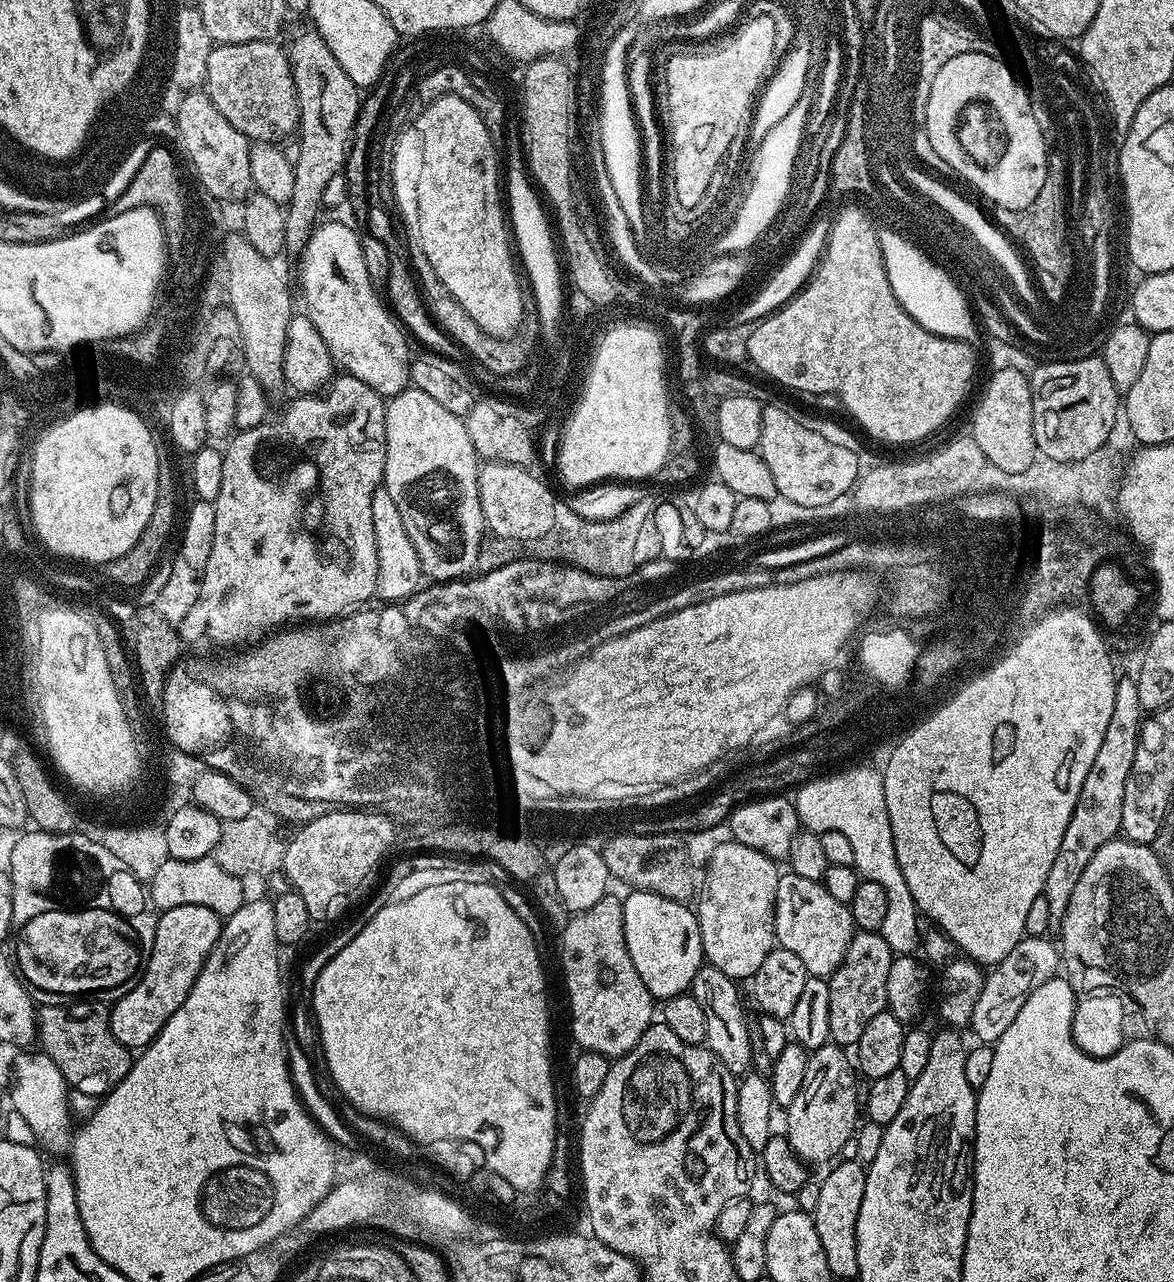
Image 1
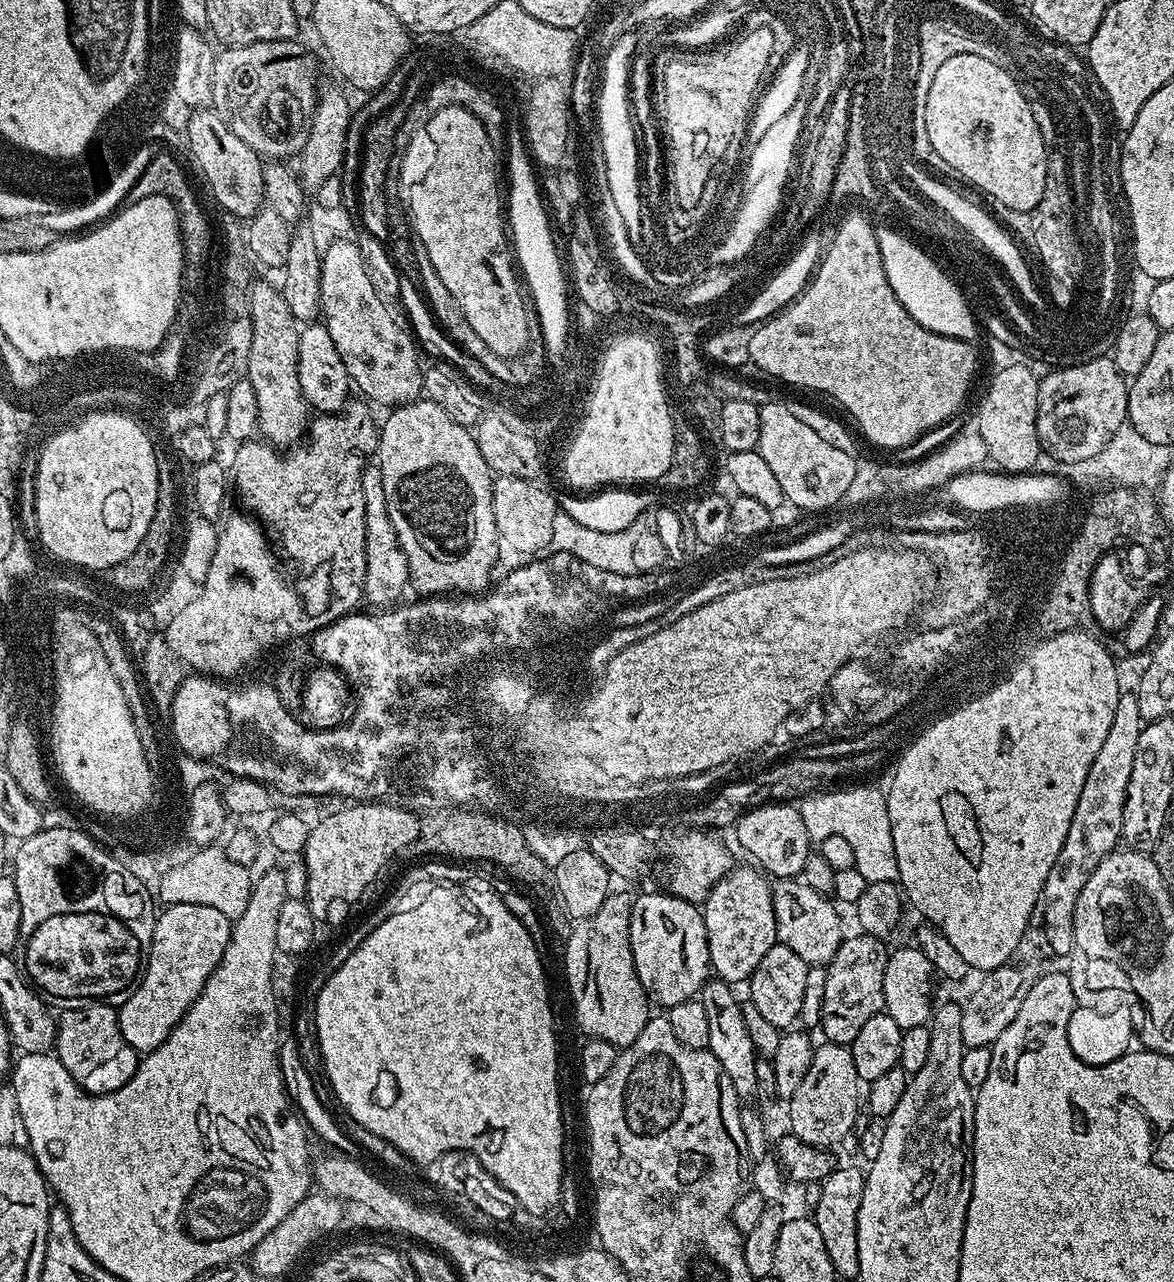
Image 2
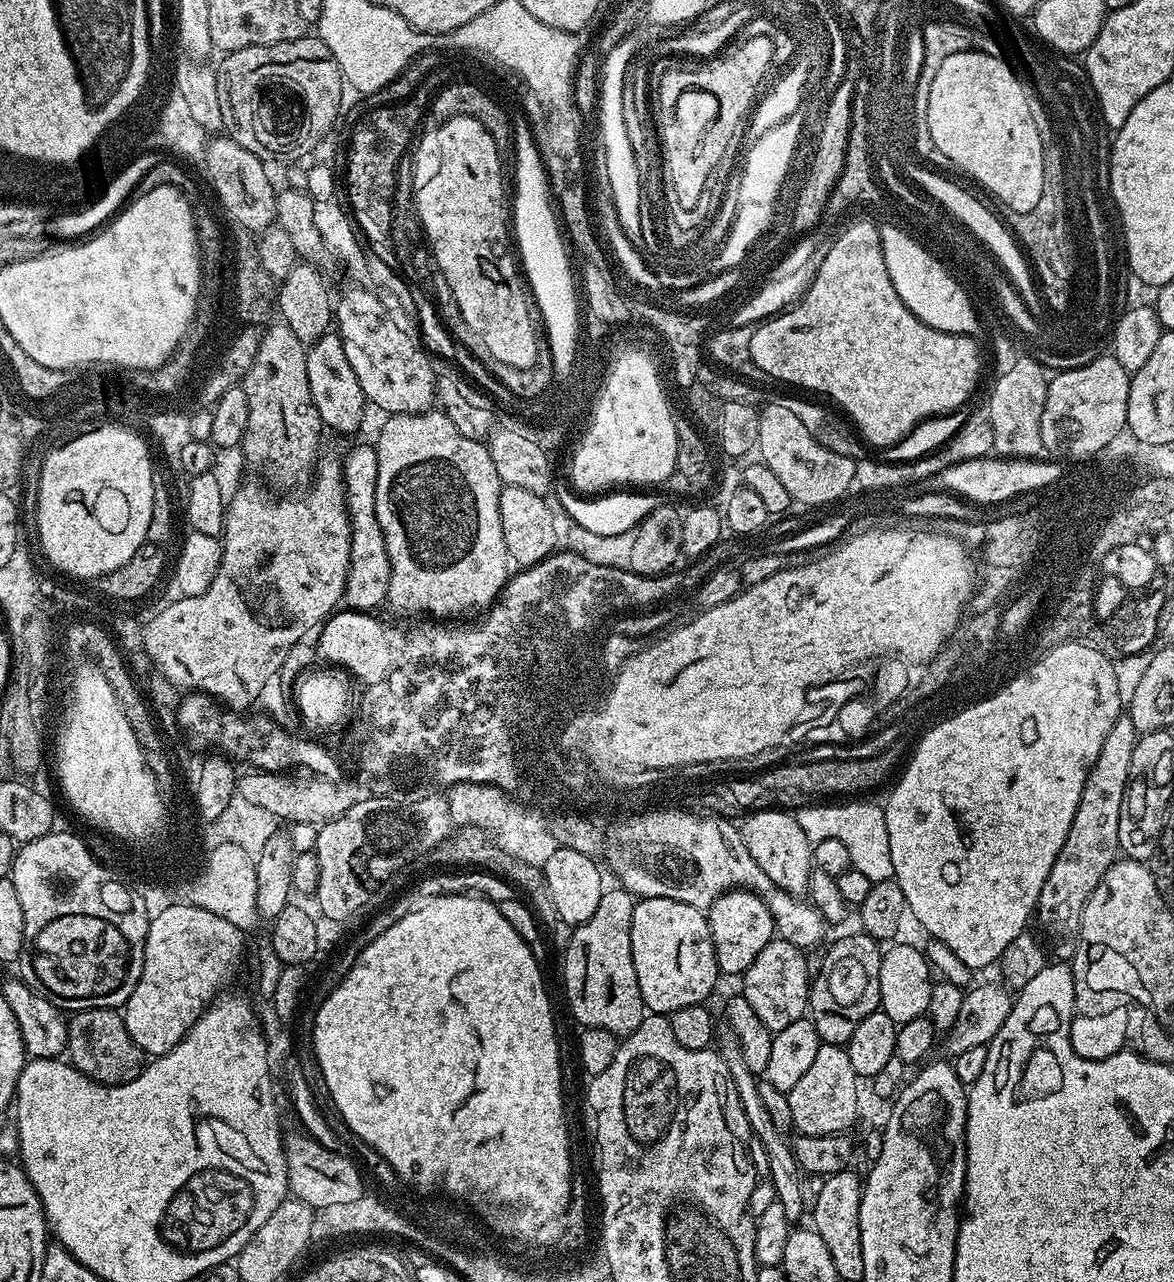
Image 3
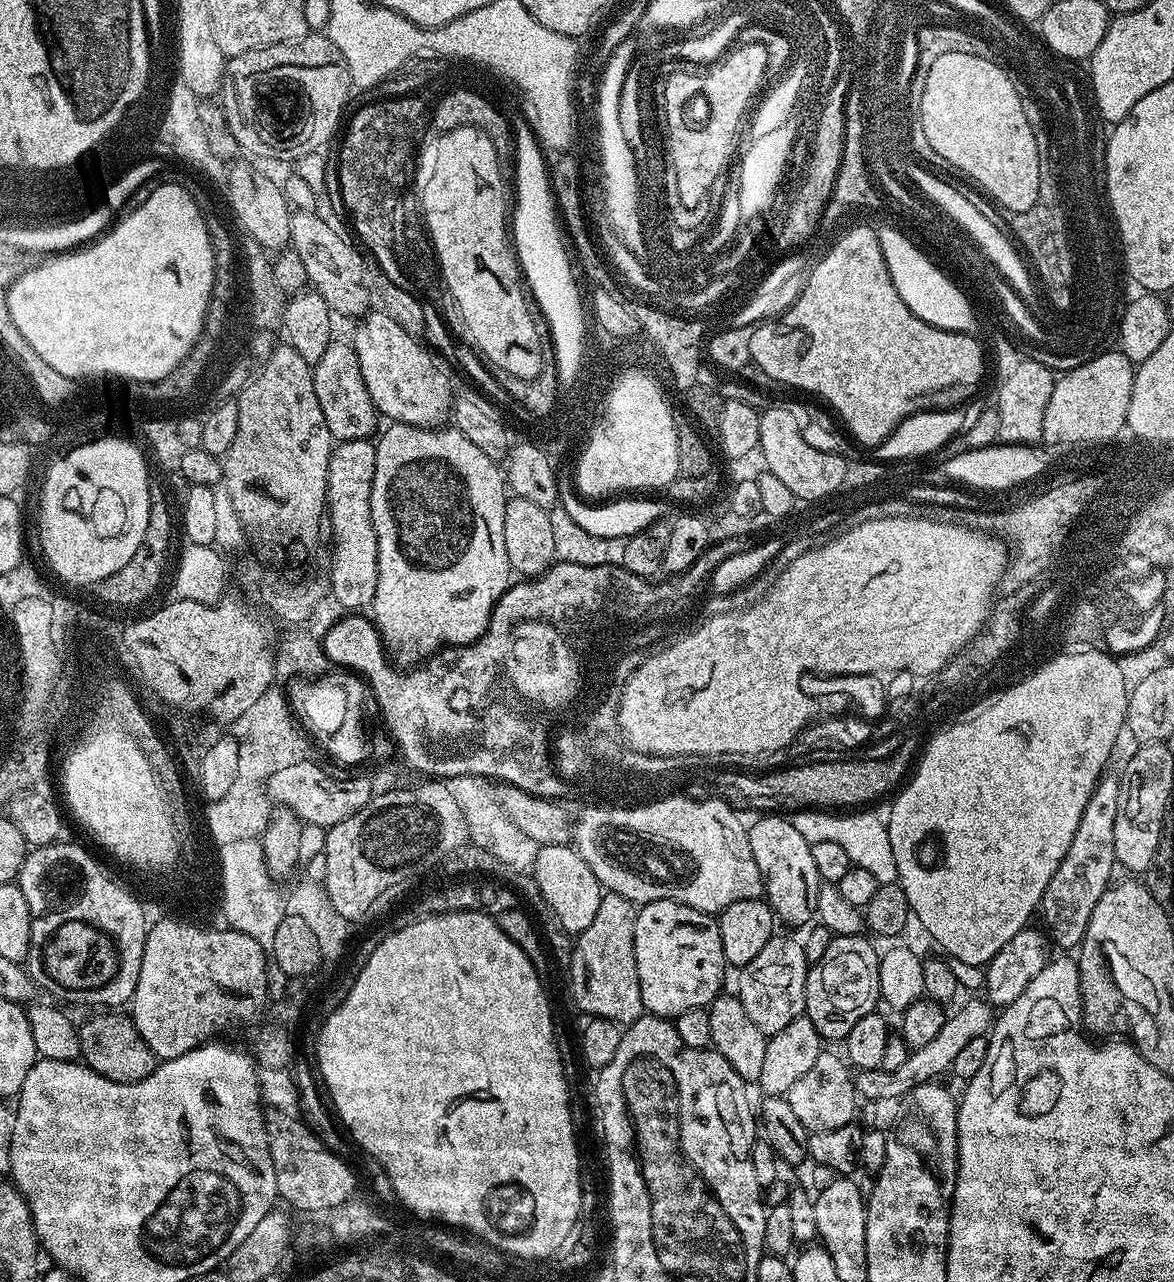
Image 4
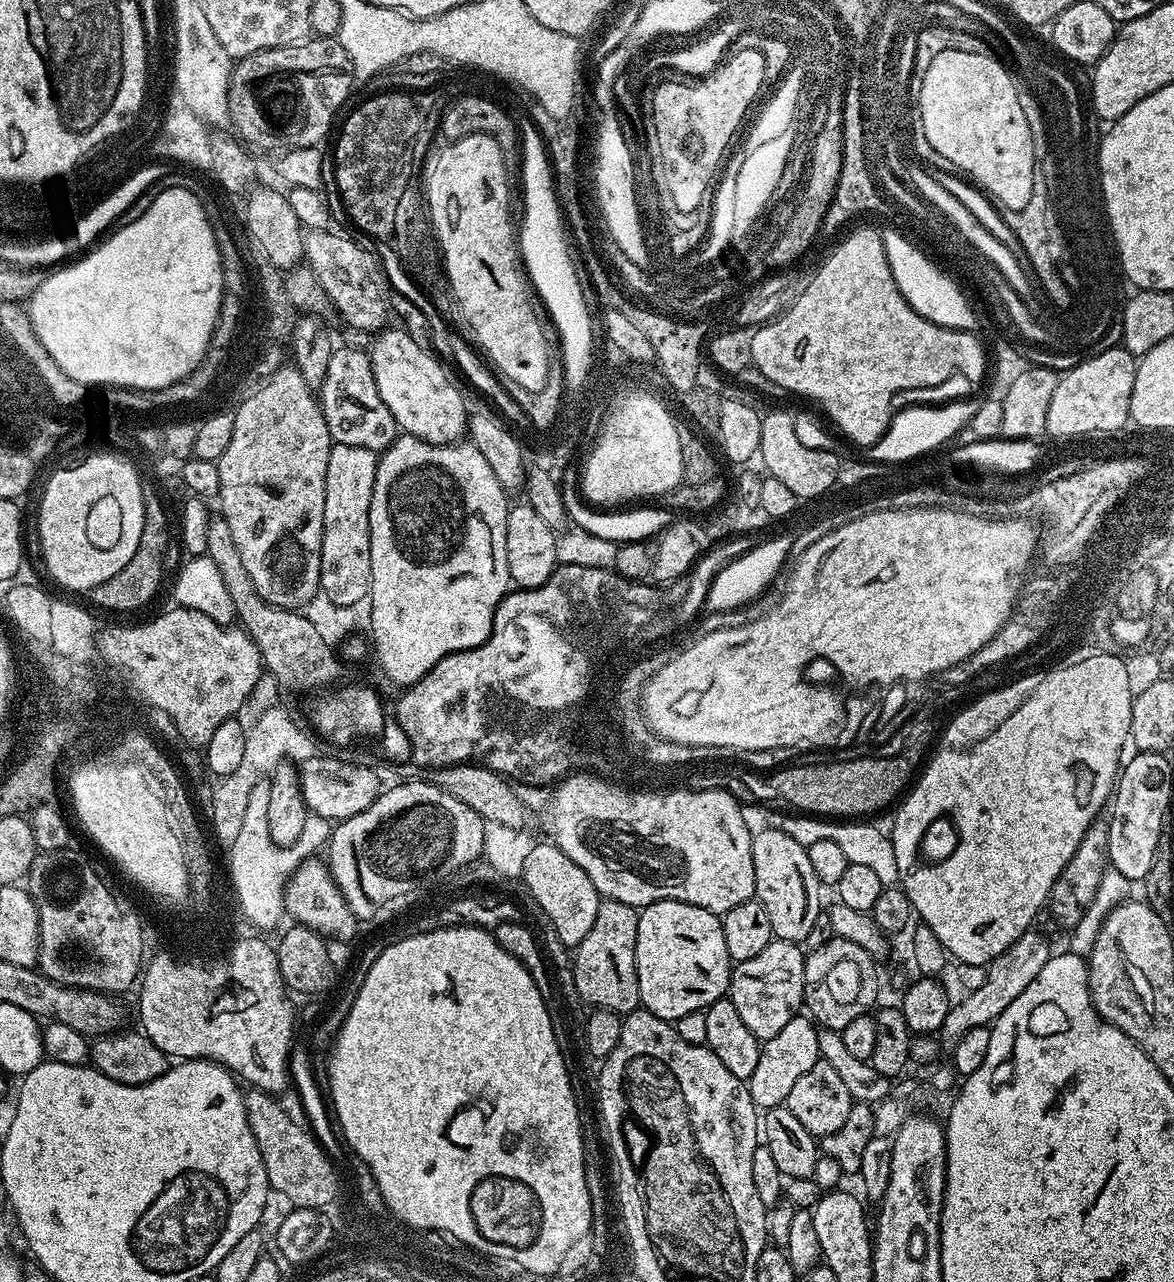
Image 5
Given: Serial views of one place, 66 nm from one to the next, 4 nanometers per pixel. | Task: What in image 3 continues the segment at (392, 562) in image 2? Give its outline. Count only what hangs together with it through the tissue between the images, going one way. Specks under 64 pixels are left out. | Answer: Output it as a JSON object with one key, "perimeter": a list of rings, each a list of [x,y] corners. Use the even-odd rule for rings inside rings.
{"perimeter":[[[371,443],[360,444],[348,457],[343,457],[345,494],[348,498],[348,517],[352,527],[350,542],[350,566],[345,584],[343,603],[352,610],[376,610],[388,599],[390,582],[390,558],[384,545],[382,526],[378,526],[376,513],[376,479],[378,478],[378,454]]]}

